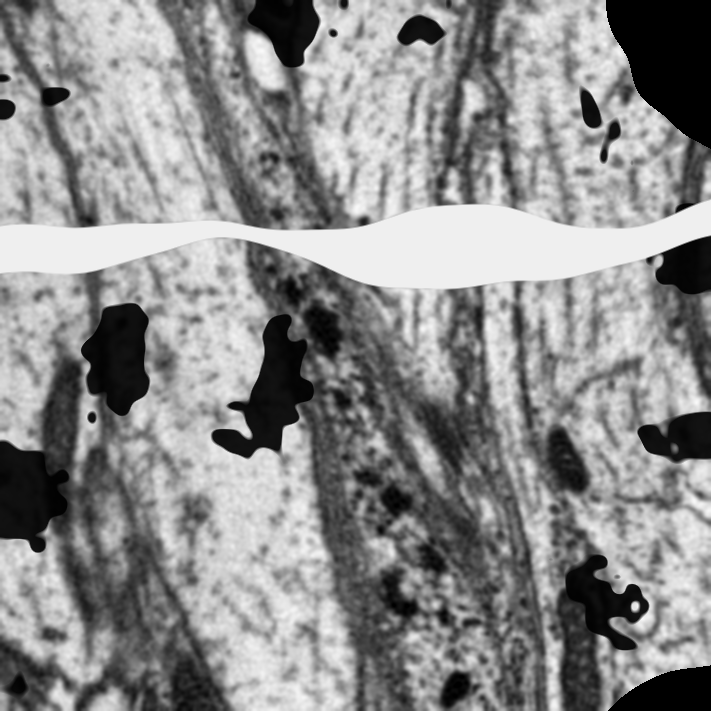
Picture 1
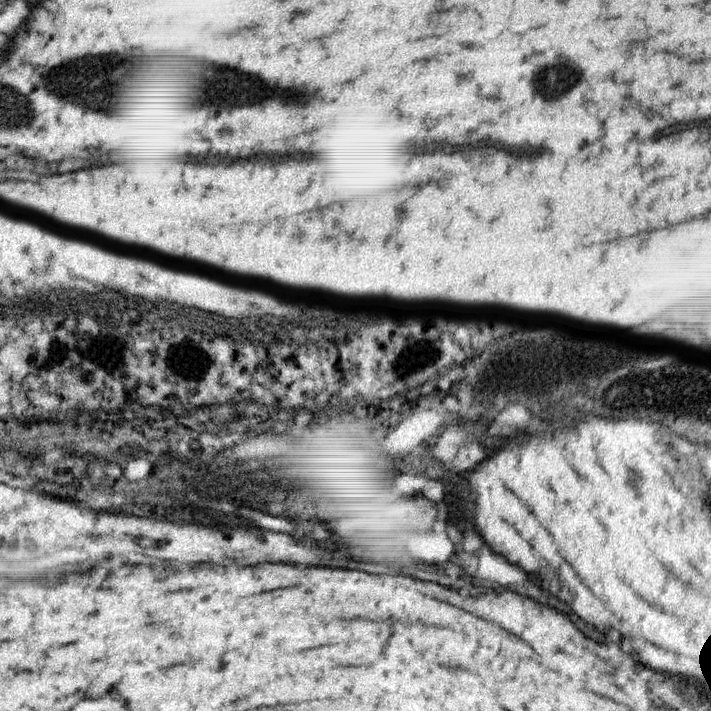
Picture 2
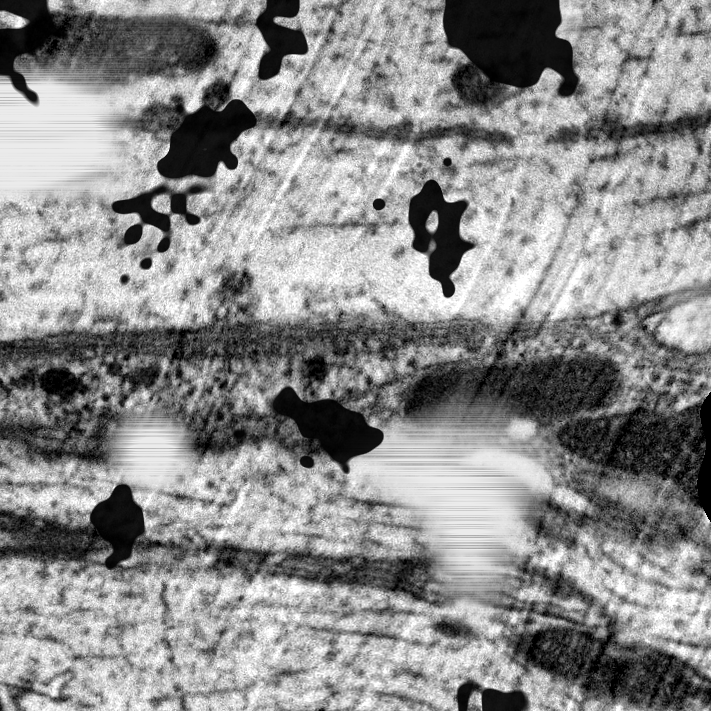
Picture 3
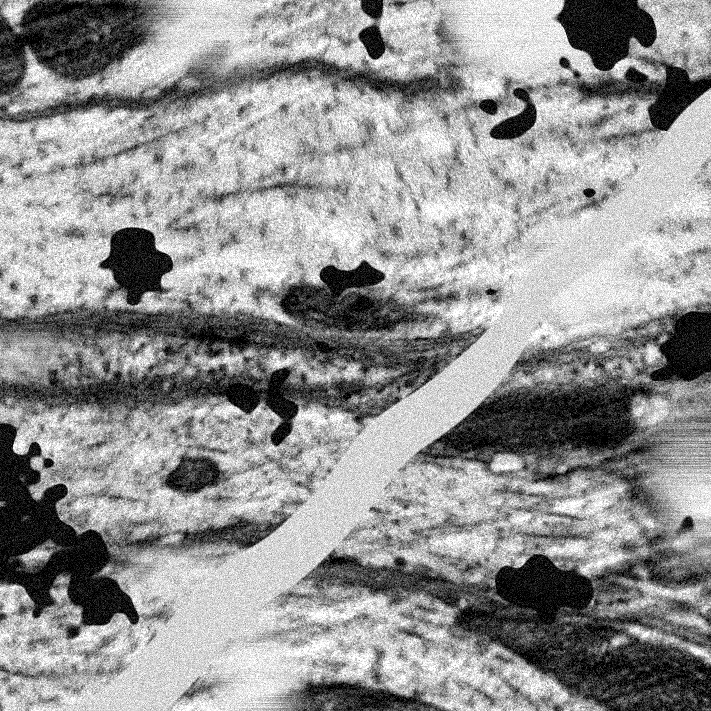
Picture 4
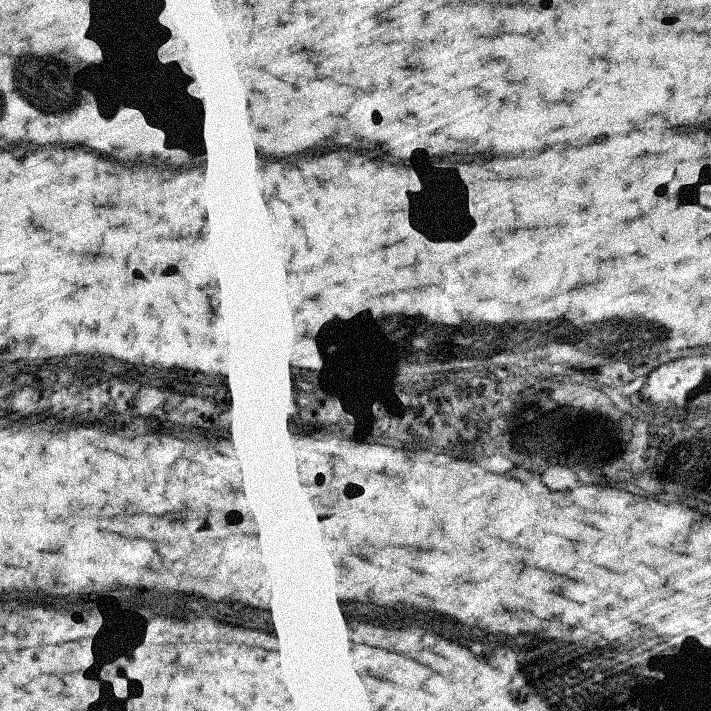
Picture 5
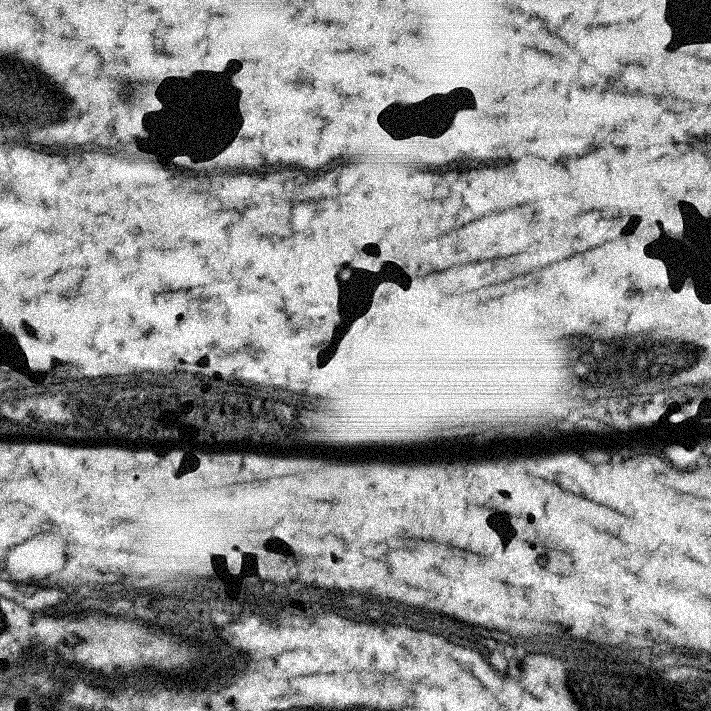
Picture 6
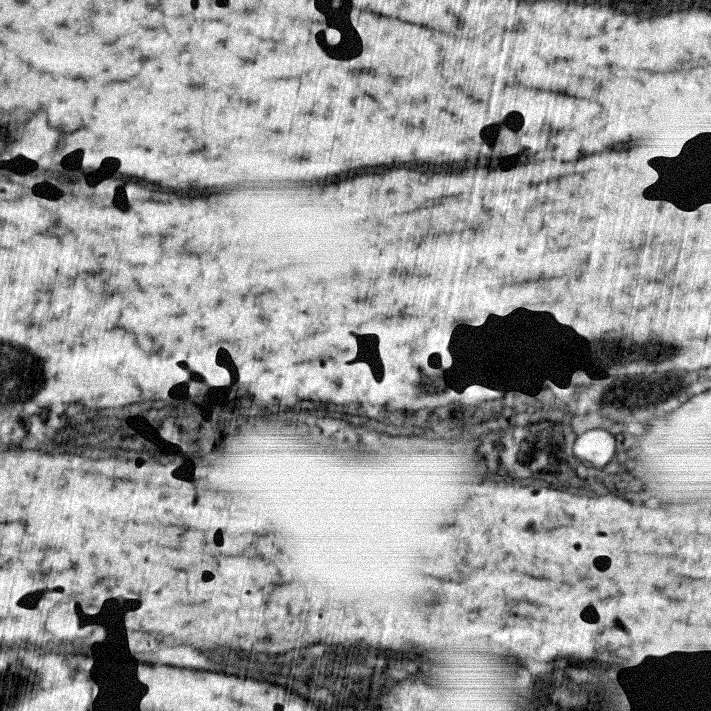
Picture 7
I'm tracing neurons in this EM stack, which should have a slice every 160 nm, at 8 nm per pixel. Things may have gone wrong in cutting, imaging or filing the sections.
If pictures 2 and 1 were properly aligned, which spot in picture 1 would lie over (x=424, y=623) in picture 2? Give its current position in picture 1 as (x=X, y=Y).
(x=546, y=131)

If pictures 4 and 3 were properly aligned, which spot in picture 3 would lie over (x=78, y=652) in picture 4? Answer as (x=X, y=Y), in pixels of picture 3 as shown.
(x=102, y=643)

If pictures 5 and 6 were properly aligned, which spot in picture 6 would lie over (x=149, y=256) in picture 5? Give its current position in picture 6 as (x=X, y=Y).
(x=217, y=269)

